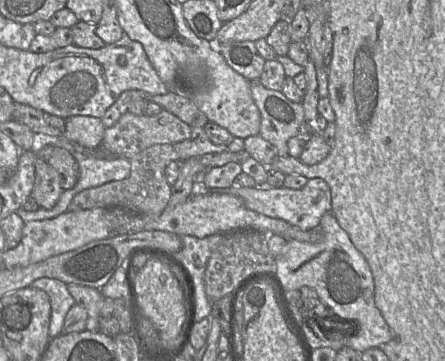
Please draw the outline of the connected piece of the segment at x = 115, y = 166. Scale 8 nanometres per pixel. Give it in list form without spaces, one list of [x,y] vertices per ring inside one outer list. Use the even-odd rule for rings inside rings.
[[[81,149],[73,152],[73,156],[79,166],[79,177],[75,186],[63,190],[58,202],[50,210],[40,207],[36,211],[25,211],[22,207],[19,208],[16,214],[24,223],[55,218],[68,211],[69,204],[79,192],[108,182],[123,180],[130,175],[131,165],[128,159],[99,158]]]

